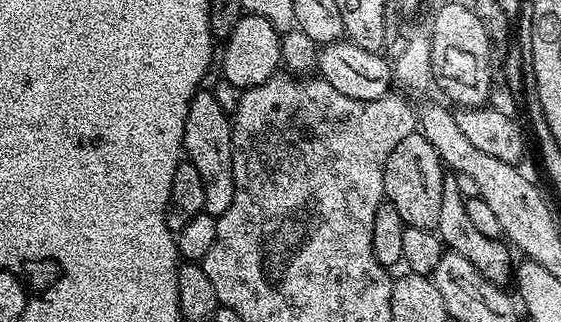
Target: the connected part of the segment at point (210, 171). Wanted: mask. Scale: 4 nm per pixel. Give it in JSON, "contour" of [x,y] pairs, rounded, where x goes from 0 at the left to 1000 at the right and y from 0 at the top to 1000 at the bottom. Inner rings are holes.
{"contour":[[[358,273],[351,280],[349,295],[342,301],[342,317],[335,326],[335,357],[328,376],[328,478],[332,481],[333,500],[342,503],[346,522],[353,528],[353,540],[360,553],[360,581],[365,587],[365,634],[362,655],[369,665],[380,665],[390,671],[403,658],[403,646],[410,646],[410,621],[417,621],[417,534],[414,531],[414,385],[410,376],[408,345],[399,345],[399,329],[376,292],[369,273]]]}

